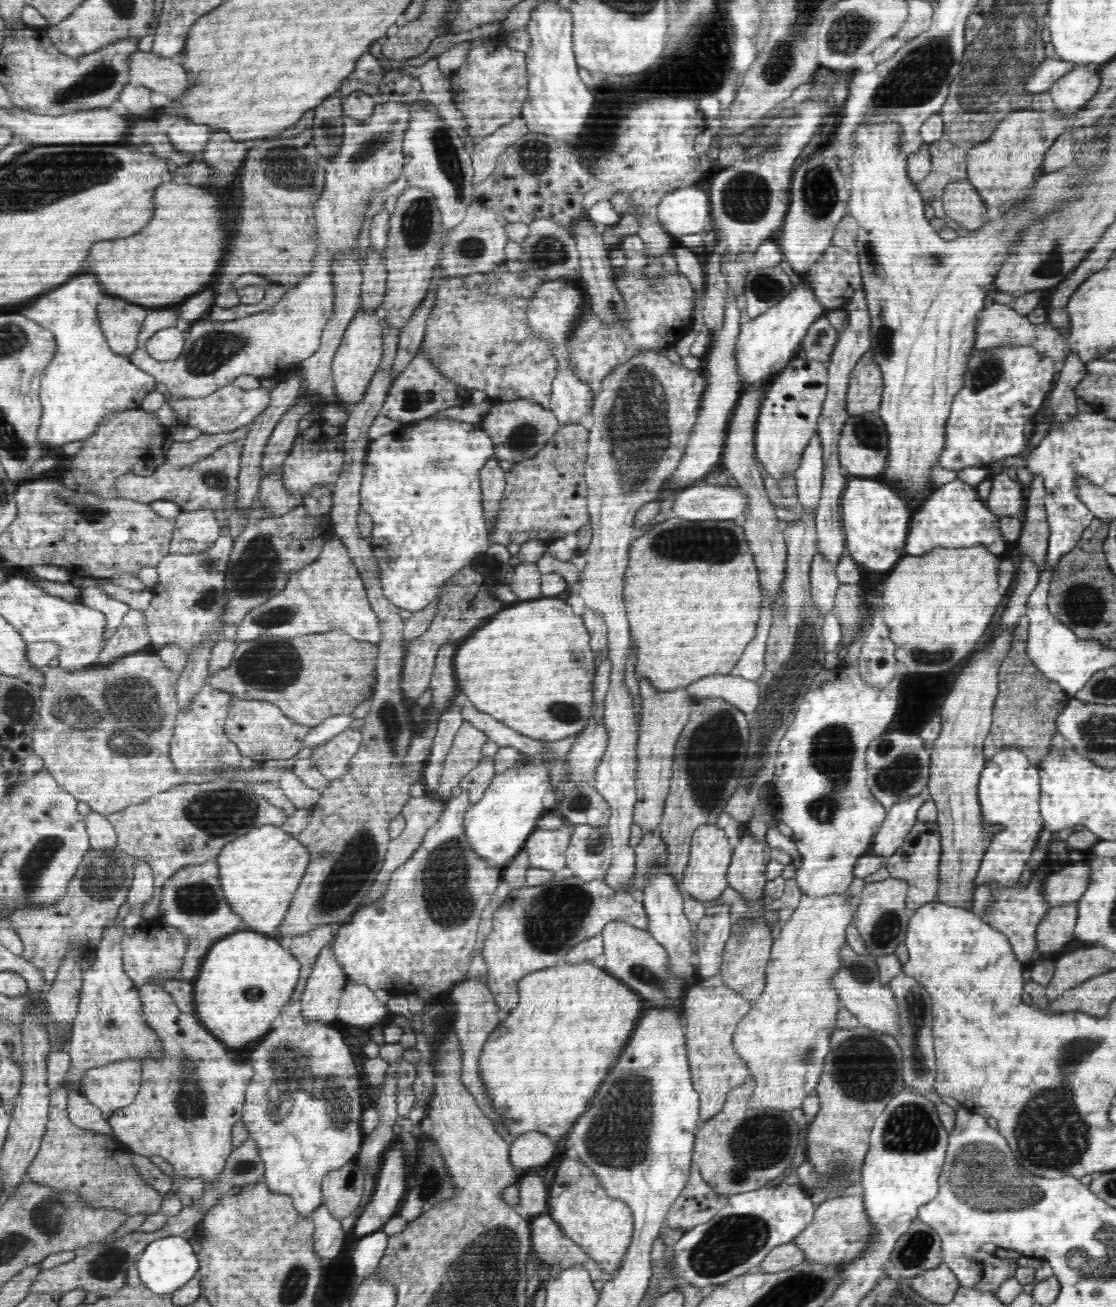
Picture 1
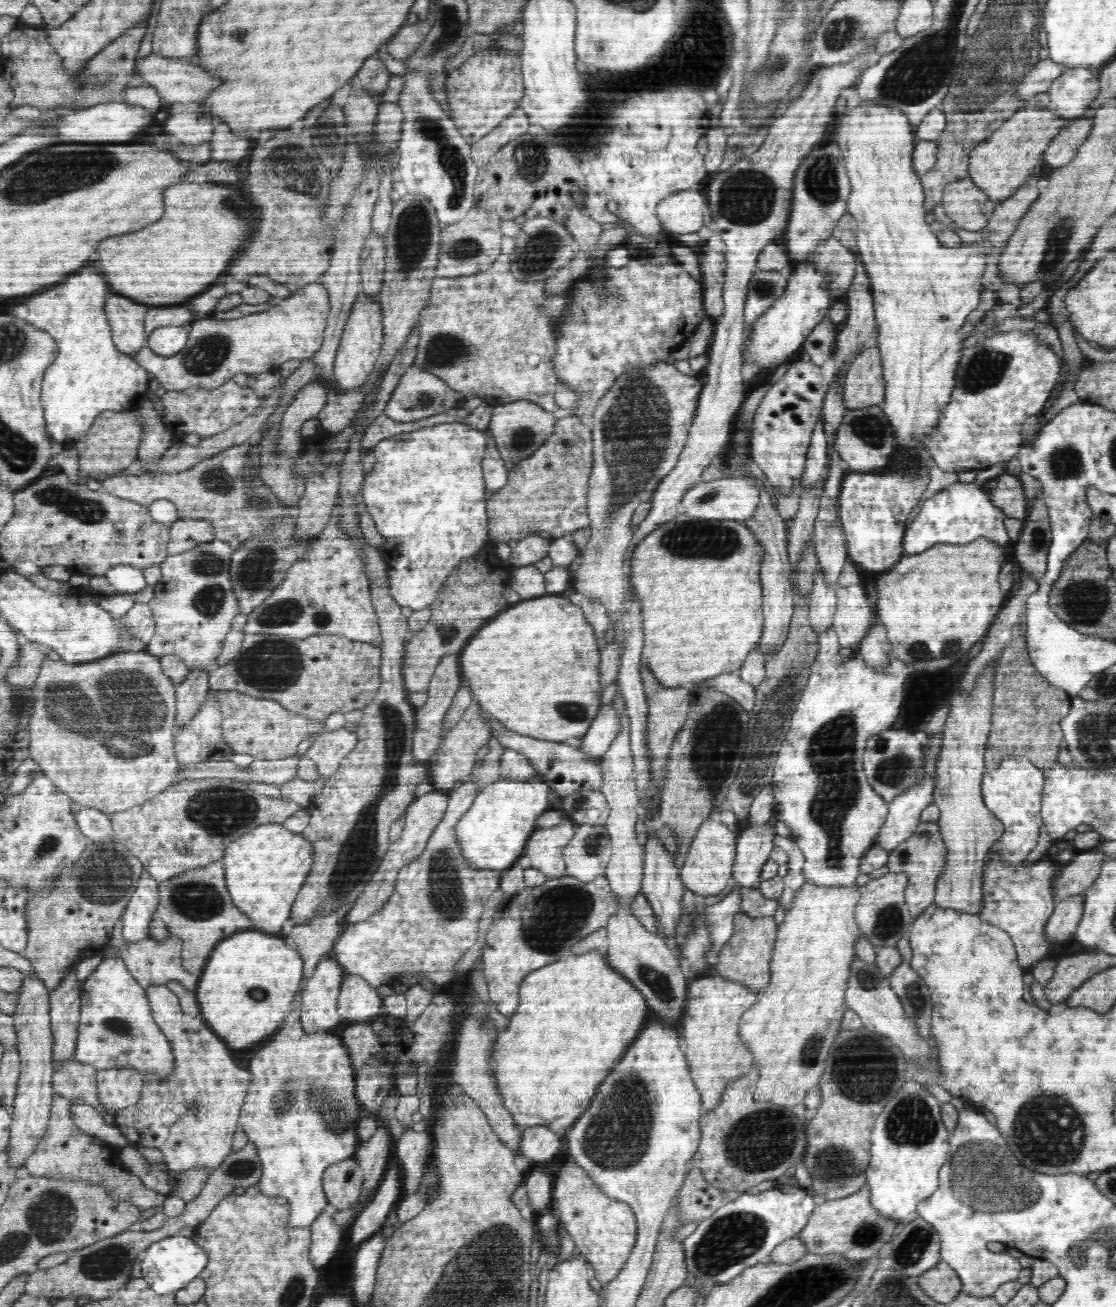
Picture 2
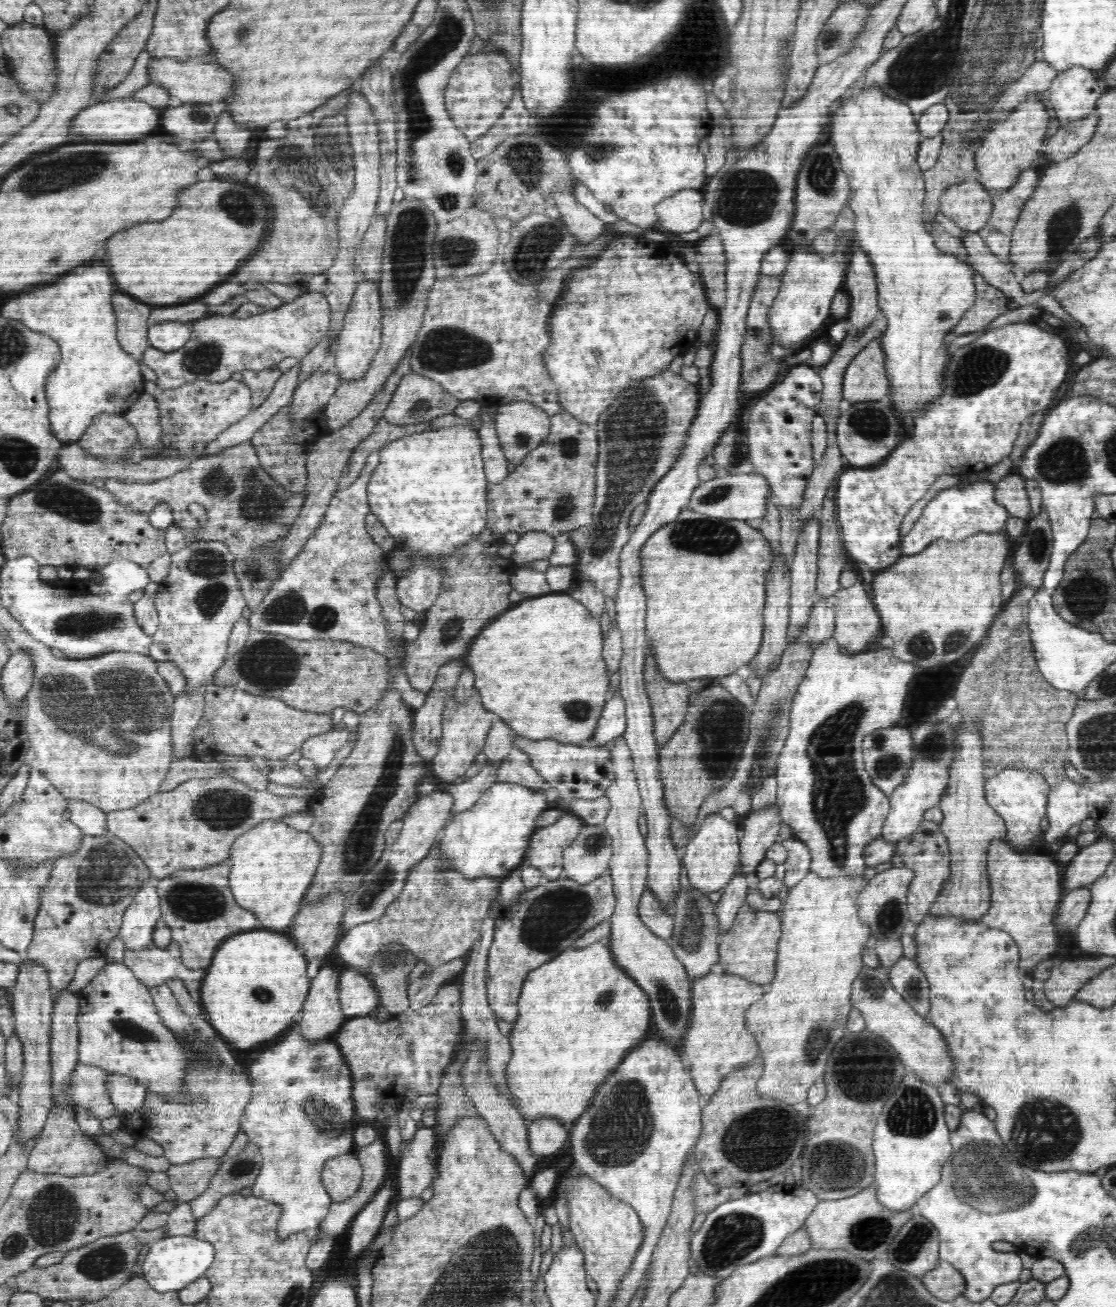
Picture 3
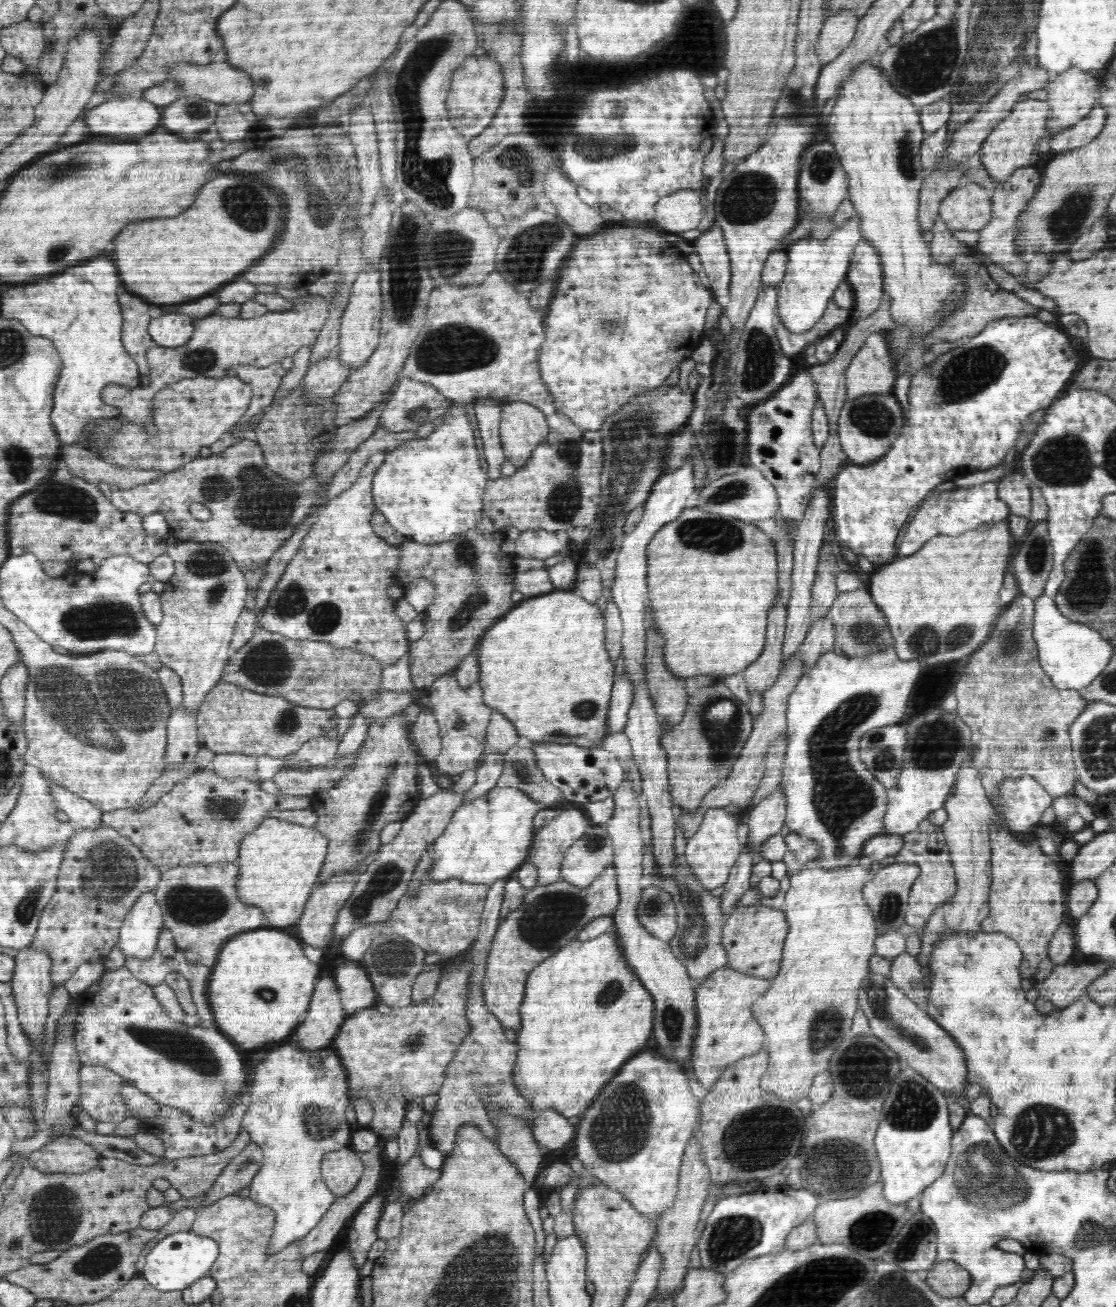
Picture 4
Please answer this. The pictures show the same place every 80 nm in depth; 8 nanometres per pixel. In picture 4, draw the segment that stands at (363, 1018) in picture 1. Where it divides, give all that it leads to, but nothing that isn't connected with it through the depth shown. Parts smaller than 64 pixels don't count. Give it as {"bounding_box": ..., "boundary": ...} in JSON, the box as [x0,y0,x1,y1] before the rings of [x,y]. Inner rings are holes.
{"bounding_box":[332,958,378,1014],"boundary":[[[342,958],[332,971],[342,1006],[348,1014],[362,1012],[378,1002],[373,982],[362,963]]]}

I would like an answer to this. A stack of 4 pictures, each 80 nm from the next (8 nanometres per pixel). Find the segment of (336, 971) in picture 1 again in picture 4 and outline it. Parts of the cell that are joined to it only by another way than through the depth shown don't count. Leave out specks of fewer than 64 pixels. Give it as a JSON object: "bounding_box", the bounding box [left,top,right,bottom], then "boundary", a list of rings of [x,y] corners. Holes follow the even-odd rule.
{"bounding_box":[294,972,348,1052],"boundary":[[[324,972],[317,980],[304,1024],[300,1024],[294,1034],[300,1038],[300,1046],[304,1050],[314,1052],[324,1046],[332,1047],[341,1024],[348,1017],[342,1008],[334,976]]]}

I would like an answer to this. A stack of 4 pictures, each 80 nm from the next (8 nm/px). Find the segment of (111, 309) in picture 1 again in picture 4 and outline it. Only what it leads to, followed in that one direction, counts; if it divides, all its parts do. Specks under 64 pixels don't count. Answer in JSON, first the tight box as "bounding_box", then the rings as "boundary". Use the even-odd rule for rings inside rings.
{"bounding_box":[120,294,157,374],"boundary":[[[120,294],[120,310],[124,312],[122,341],[126,352],[137,362],[140,374],[150,374],[148,366],[148,349],[157,344],[148,333],[151,322],[151,306],[144,304],[140,298],[130,294]]]}

